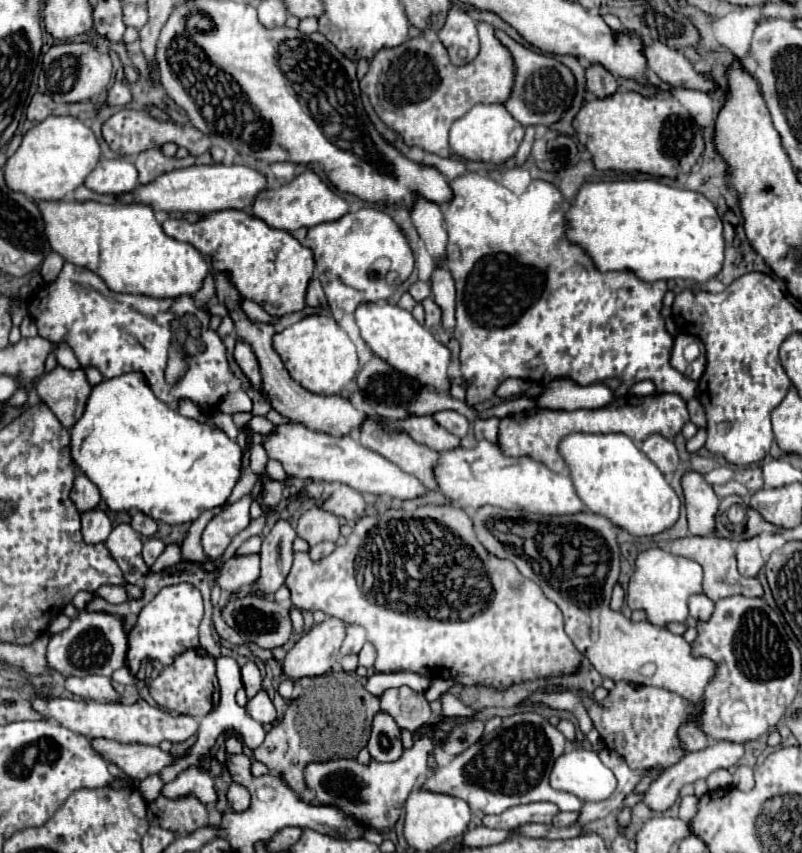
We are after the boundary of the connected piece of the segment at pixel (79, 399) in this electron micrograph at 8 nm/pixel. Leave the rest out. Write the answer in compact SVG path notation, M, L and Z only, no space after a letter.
M56 366L38 380L36 390L62 426L72 428L74 422L84 414L92 386L88 384L84 368L68 370L64 366Z

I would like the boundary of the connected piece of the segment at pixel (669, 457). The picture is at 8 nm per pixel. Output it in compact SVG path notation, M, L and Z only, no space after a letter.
M650 434L644 444L642 444L642 452L658 466L660 472L668 474L674 472L678 466L678 452L676 446L670 438L664 438L662 434Z

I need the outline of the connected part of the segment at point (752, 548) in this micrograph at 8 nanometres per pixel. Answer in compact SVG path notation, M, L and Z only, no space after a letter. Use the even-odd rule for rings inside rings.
M758 538L738 542L736 556L738 556L740 574L748 576L748 578L756 578L764 566L764 558L760 556L760 550L758 550Z

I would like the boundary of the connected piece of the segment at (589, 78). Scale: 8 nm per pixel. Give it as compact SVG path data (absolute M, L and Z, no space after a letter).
M590 64L586 68L586 88L588 88L590 94L594 94L598 98L604 98L604 96L610 96L610 94L616 92L618 82L604 66Z

